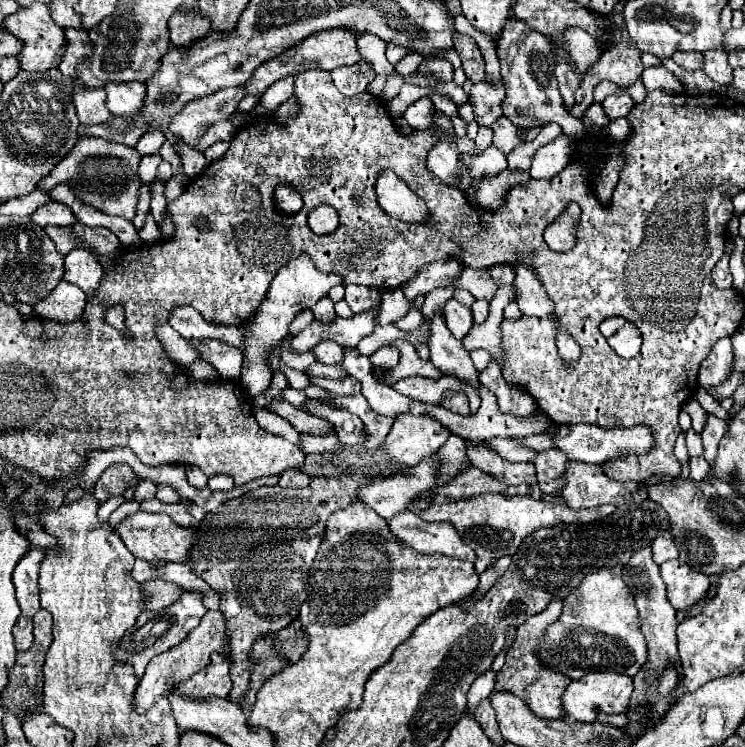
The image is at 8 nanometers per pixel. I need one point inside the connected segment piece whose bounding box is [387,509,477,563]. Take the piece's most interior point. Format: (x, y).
(427, 538)

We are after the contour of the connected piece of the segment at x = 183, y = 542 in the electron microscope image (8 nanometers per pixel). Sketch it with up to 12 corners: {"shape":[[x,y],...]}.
{"shape":[[137,511],[115,527],[133,557],[187,563],[195,527]]}

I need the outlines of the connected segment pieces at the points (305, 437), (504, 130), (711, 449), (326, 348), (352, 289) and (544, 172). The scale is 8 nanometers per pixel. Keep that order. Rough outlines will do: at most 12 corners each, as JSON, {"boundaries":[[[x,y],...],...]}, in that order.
{"boundaries":[[[303,433],[299,449],[303,453],[335,451],[339,439],[327,435]],[[502,116],[493,125],[493,145],[509,155],[518,145],[537,137],[541,127],[521,138],[517,128]],[[707,419],[703,445],[707,463],[715,465],[721,437],[729,429],[729,419]],[[331,341],[315,345],[311,353],[323,365],[337,365],[343,347]],[[347,285],[345,301],[353,313],[379,306],[381,292]],[[563,133],[535,151],[529,173],[551,179],[567,167],[573,141]]]}

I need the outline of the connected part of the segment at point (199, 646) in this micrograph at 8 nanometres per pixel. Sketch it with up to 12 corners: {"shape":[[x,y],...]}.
{"shape":[[209,611],[187,639],[153,657],[133,709],[199,673],[223,651],[225,619]]}

